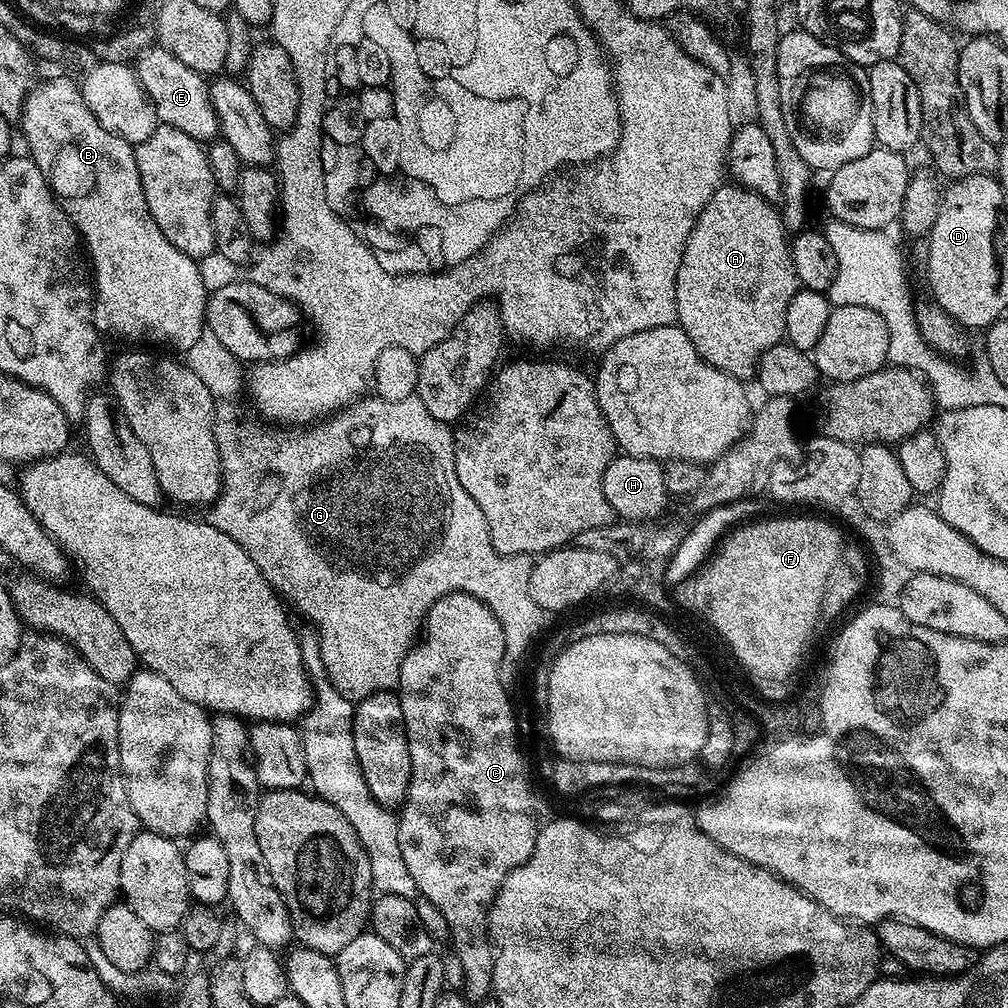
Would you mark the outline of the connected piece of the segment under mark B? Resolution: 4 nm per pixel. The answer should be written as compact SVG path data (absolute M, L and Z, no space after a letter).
M68 80L37 83L24 101L18 123L24 131L31 160L39 166L53 193L62 201L64 213L71 216L86 249L90 276L94 281L92 324L97 333L105 337L121 336L124 340L169 344L180 350L194 346L206 330L209 293L202 282L199 263L174 247L154 222L146 206L135 147L103 128L86 106L83 91Z

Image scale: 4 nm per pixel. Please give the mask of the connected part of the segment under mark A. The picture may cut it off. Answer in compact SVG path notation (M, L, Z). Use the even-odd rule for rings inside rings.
M724 182L698 214L680 259L676 275L678 326L707 364L741 382L751 381L761 354L785 339L786 306L798 291L798 281L792 265L790 240L784 235L782 212L773 201L735 182Z

